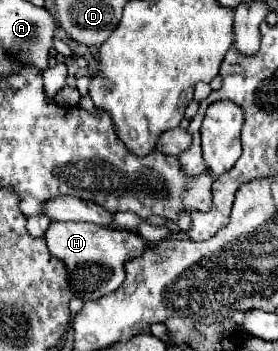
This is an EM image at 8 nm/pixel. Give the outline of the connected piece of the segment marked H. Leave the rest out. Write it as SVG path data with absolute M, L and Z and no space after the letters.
M51 223L47 233L47 247L53 257L61 259L69 271L69 287L81 299L99 299L121 287L125 279L123 263L141 255L145 243L131 231L119 231L97 223Z

